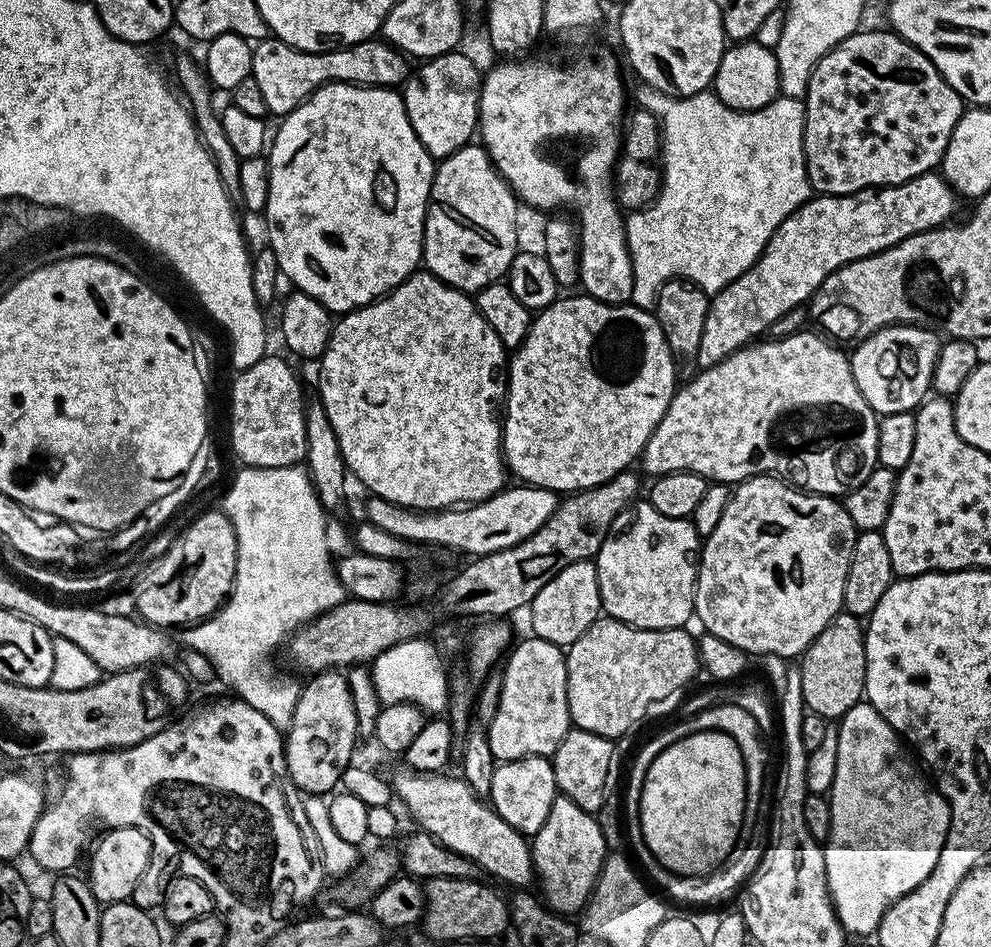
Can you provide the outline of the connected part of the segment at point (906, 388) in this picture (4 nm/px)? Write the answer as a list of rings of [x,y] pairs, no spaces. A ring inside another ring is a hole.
[[[889,324],[859,341],[850,352],[850,359],[854,382],[858,382],[862,398],[880,416],[919,408],[932,388],[941,343],[941,337],[933,329],[919,328],[916,324]]]

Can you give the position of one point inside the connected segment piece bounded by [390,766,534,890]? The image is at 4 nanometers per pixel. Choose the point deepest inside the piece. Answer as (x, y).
(446, 807)

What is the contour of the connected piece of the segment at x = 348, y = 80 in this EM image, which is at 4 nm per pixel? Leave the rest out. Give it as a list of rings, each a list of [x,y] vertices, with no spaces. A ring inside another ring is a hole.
[[[269,38],[252,49],[251,75],[258,82],[258,90],[262,90],[269,113],[283,118],[326,84],[359,84],[370,88],[403,85],[410,75],[408,64],[409,57],[380,38],[334,48],[331,52],[303,52],[284,40]]]

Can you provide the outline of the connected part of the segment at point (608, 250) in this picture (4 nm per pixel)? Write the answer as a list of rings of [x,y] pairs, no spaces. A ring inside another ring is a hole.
[[[610,54],[600,56],[597,59],[594,59],[590,56],[582,56],[580,58],[574,59],[572,62],[568,64],[556,64],[548,60],[528,60],[528,59],[532,59],[532,58],[523,59],[523,60],[526,60],[524,62],[522,62],[523,60],[506,60],[503,62],[497,63],[493,67],[493,69],[485,73],[485,76],[481,81],[481,88],[480,88],[480,94],[479,94],[479,114],[477,116],[478,134],[479,136],[480,135],[482,136],[482,138],[480,138],[482,146],[487,150],[488,156],[491,158],[492,163],[496,166],[496,171],[499,172],[500,176],[503,177],[505,181],[507,181],[509,188],[512,189],[513,193],[516,195],[517,199],[521,203],[526,202],[528,205],[534,208],[540,208],[542,210],[546,210],[545,212],[550,212],[553,210],[571,210],[575,214],[577,225],[578,225],[578,231],[580,233],[580,279],[579,281],[580,281],[581,287],[583,288],[584,286],[583,291],[587,295],[594,297],[596,300],[606,301],[608,304],[627,303],[631,299],[632,292],[633,292],[633,262],[629,256],[629,248],[628,248],[628,243],[626,242],[626,236],[625,236],[624,221],[626,218],[619,205],[619,201],[616,198],[616,185],[614,183],[614,169],[616,166],[617,159],[620,155],[620,149],[622,149],[623,147],[623,129],[626,122],[626,108],[624,112],[624,106],[626,104],[626,96],[624,94],[624,82],[620,74],[620,68],[618,66],[618,62]]]

